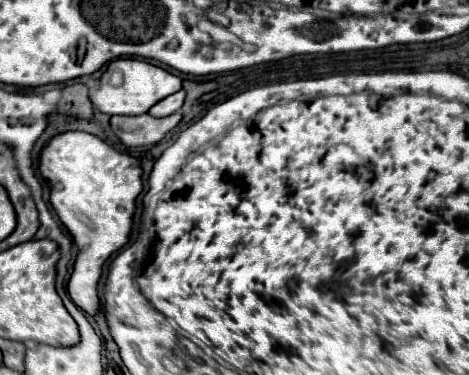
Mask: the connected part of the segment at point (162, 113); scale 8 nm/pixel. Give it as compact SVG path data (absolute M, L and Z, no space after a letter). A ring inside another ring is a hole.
M181 89L181 91L177 91L177 93L161 99L159 103L155 103L155 105L149 109L149 115L153 115L153 117L167 117L167 115L179 111L181 105L183 105L183 101L185 101L185 89Z

